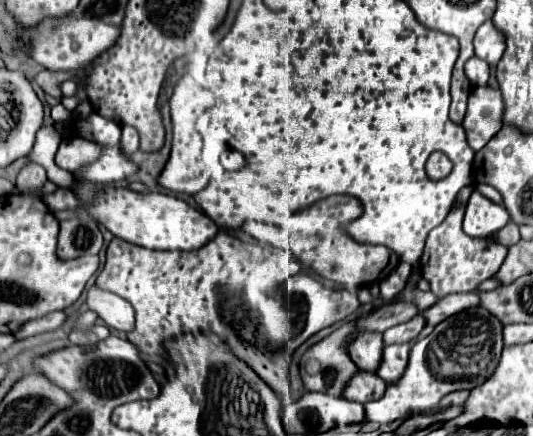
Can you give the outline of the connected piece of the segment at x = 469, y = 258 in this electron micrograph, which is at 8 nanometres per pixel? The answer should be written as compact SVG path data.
M456 204L446 216L446 220L442 222L442 226L436 226L426 238L420 266L424 272L422 276L430 282L432 292L438 298L444 298L446 294L454 294L454 292L478 290L478 286L486 278L492 278L500 270L508 254L508 248L502 246L494 236L490 238L466 236L466 232L462 230L462 220L464 220L464 204Z

